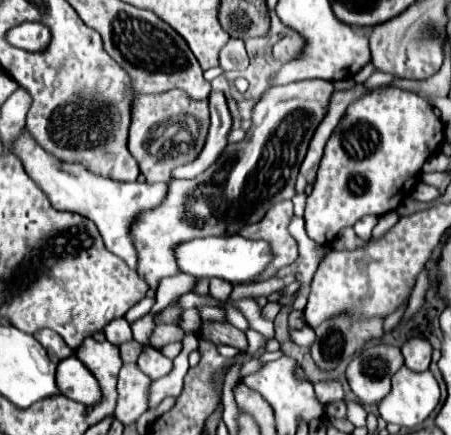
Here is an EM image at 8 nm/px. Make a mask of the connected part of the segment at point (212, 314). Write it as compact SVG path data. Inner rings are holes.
M200 306L198 312L200 312L200 318L202 320L220 320L220 322L226 320L224 314L218 312L218 308L212 308L212 306Z

